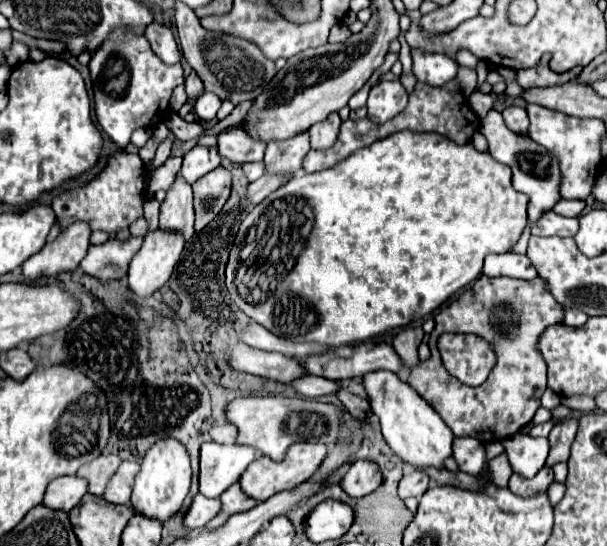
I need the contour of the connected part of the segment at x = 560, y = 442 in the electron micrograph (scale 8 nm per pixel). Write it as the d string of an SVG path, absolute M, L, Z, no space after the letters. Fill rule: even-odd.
M572 417L572 419L564 419L564 421L558 421L554 425L554 429L550 431L550 455L548 455L548 461L546 465L554 465L554 463L560 463L560 461L568 461L568 453L570 453L570 445L576 437L576 431L578 431L578 419Z

